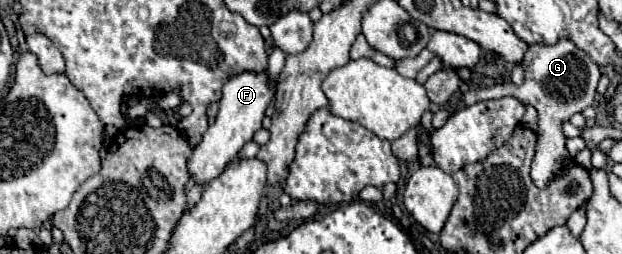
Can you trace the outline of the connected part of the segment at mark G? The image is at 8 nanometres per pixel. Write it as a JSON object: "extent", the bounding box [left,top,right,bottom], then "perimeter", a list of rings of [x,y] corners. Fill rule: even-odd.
{"extent":[457,39,601,187],"perimeter":[[[559,39],[553,45],[539,45],[533,43],[525,57],[523,57],[523,69],[525,69],[525,81],[523,85],[479,85],[469,87],[467,93],[458,98],[457,109],[463,109],[467,105],[487,101],[487,99],[499,99],[503,95],[519,97],[525,105],[533,105],[539,113],[539,127],[537,127],[537,153],[531,167],[531,179],[537,187],[545,187],[547,181],[557,173],[561,161],[569,161],[569,153],[565,149],[565,137],[561,133],[561,123],[569,121],[573,113],[583,111],[593,103],[593,97],[597,93],[597,83],[601,79],[601,71],[587,57],[585,51],[575,47],[571,39]]]}

